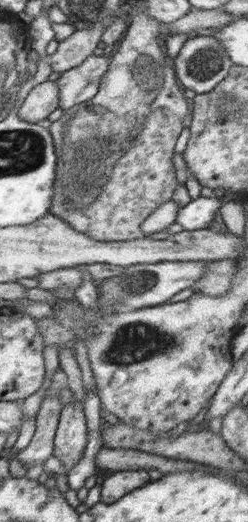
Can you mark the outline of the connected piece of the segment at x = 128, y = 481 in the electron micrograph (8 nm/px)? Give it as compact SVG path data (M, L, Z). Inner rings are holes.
M149 469L119 471L107 477L102 482L101 499L107 504L113 504L128 496L131 492L149 484L151 481Z

